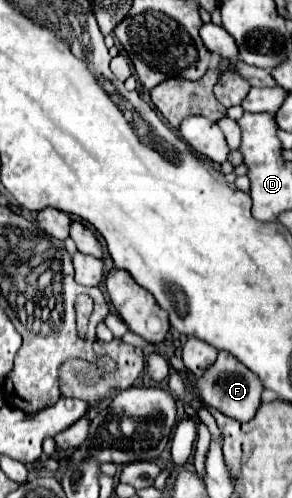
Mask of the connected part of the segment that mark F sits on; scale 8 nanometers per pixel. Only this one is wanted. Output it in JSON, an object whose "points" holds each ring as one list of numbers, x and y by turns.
{"points":[[219,352,219,358,217,362,213,364,213,368,209,368,199,380,197,380,197,386,199,386,199,392,203,396,203,400,217,408,219,412,239,420,239,422,249,422,259,404,261,404,261,392,263,392,263,386,259,382,259,378,247,368,243,366,235,356,227,354,227,352]]}

